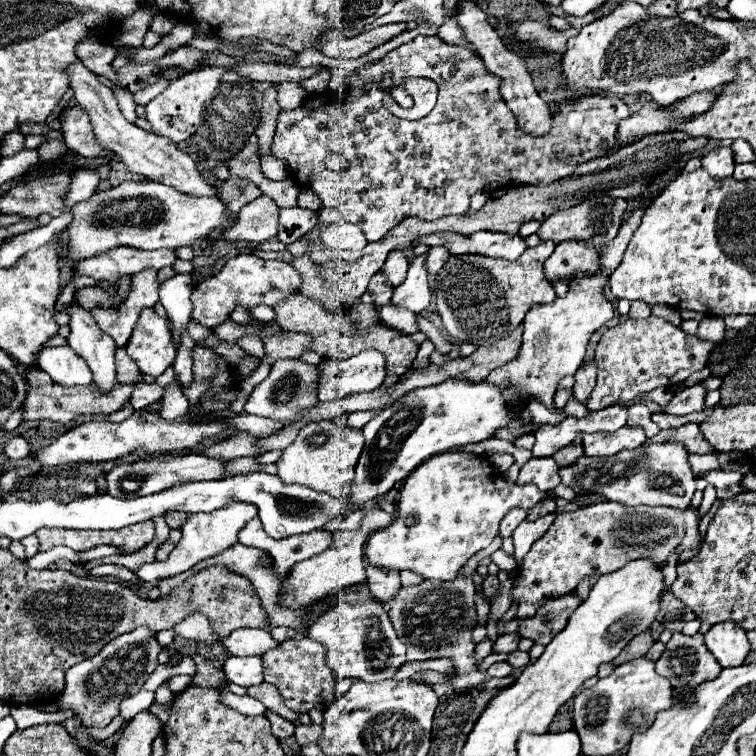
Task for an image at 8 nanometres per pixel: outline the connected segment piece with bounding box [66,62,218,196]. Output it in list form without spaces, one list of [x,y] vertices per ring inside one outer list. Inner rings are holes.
[[[82,62],[70,64],[70,68],[66,68],[66,74],[70,76],[70,90],[74,92],[74,100],[82,108],[86,108],[86,112],[90,114],[94,136],[96,136],[98,144],[104,144],[104,148],[112,150],[126,164],[126,168],[130,172],[146,176],[154,182],[162,182],[166,186],[172,186],[184,194],[218,196],[218,190],[202,180],[200,172],[196,170],[194,160],[188,154],[180,152],[172,140],[166,140],[162,136],[156,136],[152,132],[146,132],[146,130],[130,124],[122,116],[112,90],[106,88],[104,84],[100,84],[100,80],[88,68],[84,68]]]

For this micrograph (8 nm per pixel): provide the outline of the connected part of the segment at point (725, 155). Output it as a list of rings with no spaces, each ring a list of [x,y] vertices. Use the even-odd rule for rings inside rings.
[[[714,148],[710,150],[704,160],[702,160],[702,168],[706,168],[712,176],[716,178],[726,178],[732,176],[734,172],[734,154],[732,148]]]

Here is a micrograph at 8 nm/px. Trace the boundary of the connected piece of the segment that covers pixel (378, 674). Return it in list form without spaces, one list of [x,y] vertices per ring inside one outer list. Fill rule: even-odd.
[[[376,602],[334,604],[308,628],[308,636],[326,646],[328,666],[336,680],[356,678],[364,682],[382,682],[392,678],[406,662],[406,646],[396,636],[388,614]]]

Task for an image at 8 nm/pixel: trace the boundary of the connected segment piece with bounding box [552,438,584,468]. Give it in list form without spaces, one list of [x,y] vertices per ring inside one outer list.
[[[578,438],[578,442],[574,442],[572,446],[566,446],[566,448],[562,448],[558,454],[554,454],[552,458],[560,464],[560,468],[564,468],[564,466],[570,466],[570,464],[574,464],[578,458],[582,458],[584,456],[584,450],[582,450],[582,446],[580,446],[580,438]]]

